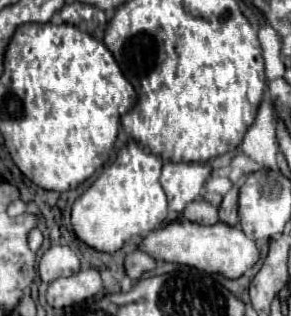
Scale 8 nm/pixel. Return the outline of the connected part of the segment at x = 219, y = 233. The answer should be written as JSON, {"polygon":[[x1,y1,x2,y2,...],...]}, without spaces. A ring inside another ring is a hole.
{"polygon":[[179,218,175,222,169,222,163,228,153,230,149,236,143,238,141,250,149,252,155,260,185,264,203,272,221,274,225,278,243,276,249,268,257,264,261,256,257,244,251,238,247,238,239,226,229,226,225,222,217,222,213,226,201,226,185,218]]}

